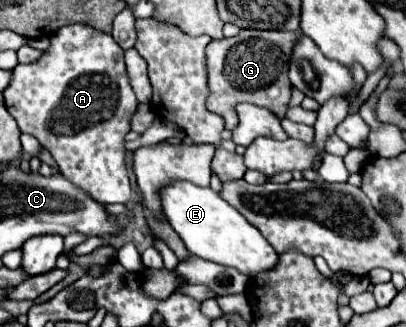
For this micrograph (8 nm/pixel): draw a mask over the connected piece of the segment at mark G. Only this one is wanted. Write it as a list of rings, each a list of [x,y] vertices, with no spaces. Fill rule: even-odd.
[[[241,29],[235,37],[213,39],[207,45],[207,69],[209,69],[209,87],[211,97],[207,107],[213,113],[225,117],[225,129],[233,131],[237,123],[235,107],[239,103],[253,103],[267,107],[279,119],[285,117],[291,99],[291,81],[287,79],[287,67],[291,59],[291,47],[301,33],[289,31],[259,31],[259,29]]]

